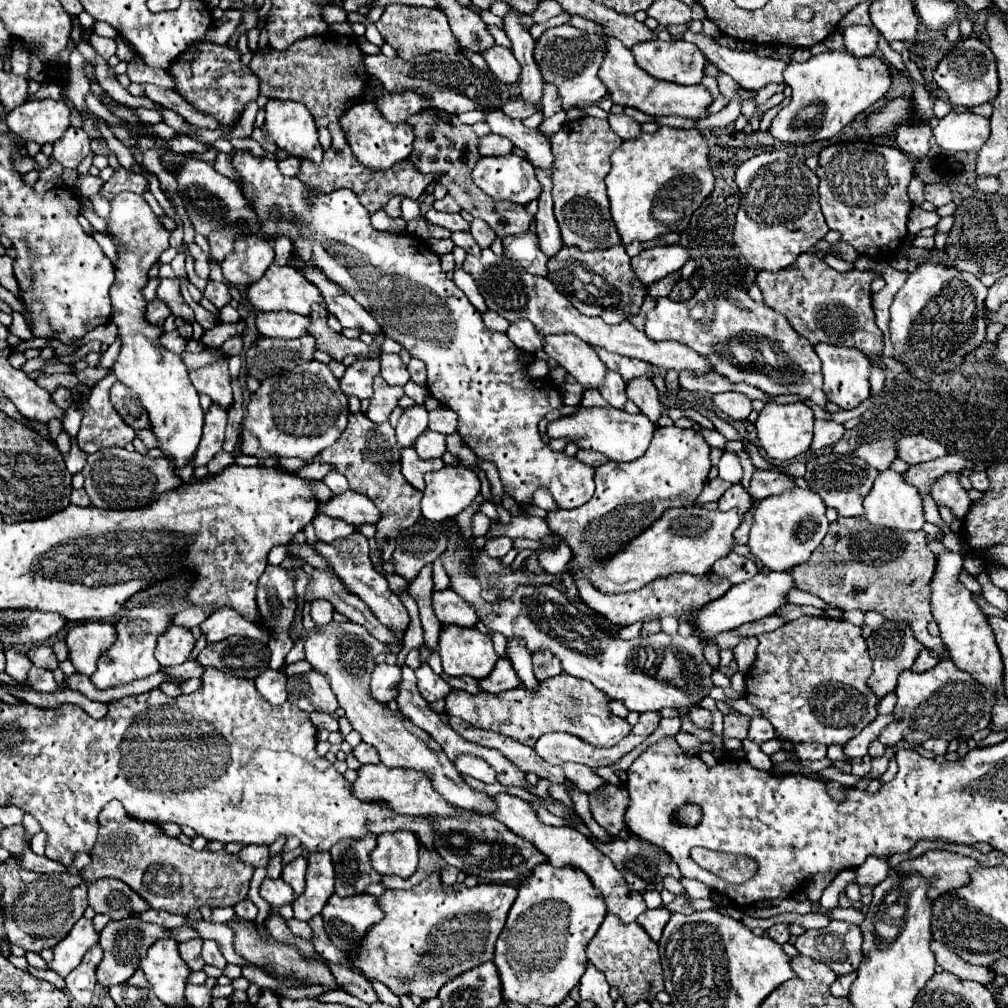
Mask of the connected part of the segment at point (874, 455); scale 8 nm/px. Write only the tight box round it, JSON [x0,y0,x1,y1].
[853,439,897,471]

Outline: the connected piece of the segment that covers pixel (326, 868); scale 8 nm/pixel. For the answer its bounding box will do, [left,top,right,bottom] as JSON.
[293,853,333,921]

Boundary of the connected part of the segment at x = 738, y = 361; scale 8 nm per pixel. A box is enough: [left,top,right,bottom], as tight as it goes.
[645,289,827,409]

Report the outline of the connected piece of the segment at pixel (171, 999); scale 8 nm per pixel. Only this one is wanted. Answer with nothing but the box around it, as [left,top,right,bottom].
[141,941,191,1007]

